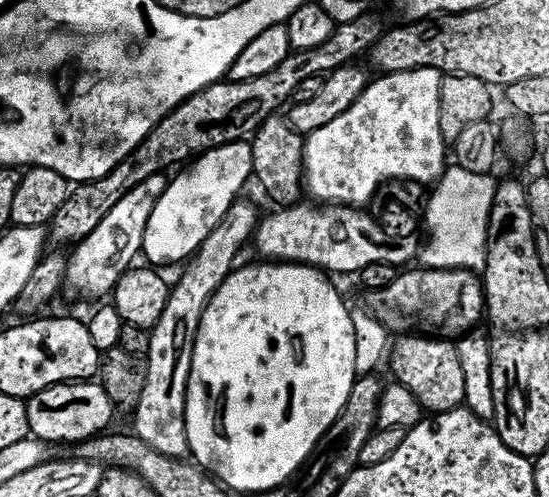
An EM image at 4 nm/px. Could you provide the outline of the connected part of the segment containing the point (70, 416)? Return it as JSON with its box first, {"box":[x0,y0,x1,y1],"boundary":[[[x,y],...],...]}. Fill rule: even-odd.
{"box":[25,381,113,445],"boundary":[[[98,381],[58,383],[49,389],[41,389],[41,393],[26,400],[25,406],[28,432],[48,445],[54,443],[77,445],[83,440],[106,432],[112,426],[110,423],[113,408],[103,384]]]}

